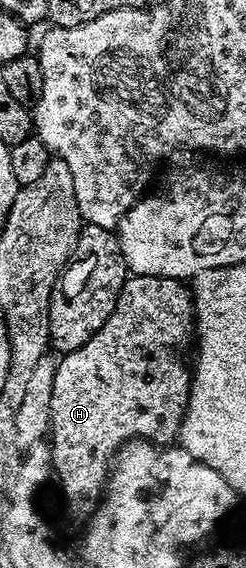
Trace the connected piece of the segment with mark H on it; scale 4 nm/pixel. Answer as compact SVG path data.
M131 275L123 282L123 288L117 297L117 305L113 309L109 321L105 321L105 325L101 325L101 329L97 329L97 333L93 333L93 337L89 337L89 341L85 341L85 345L81 345L81 349L73 349L66 352L56 362L55 376L53 377L53 393L49 397L49 413L51 414L51 429L49 432L51 470L54 478L56 480L59 478L59 491L63 494L63 499L67 502L67 511L73 518L87 521L95 514L99 501L103 498L103 489L107 485L107 472L111 470L111 460L114 459L115 452L128 439L146 439L160 445L171 445L176 442L179 427L183 424L183 418L187 412L187 402L191 392L192 368L189 366L188 360L186 363L175 351L181 350L187 342L192 342L194 329L195 304L186 282L170 279L169 277L161 277L160 275Z

